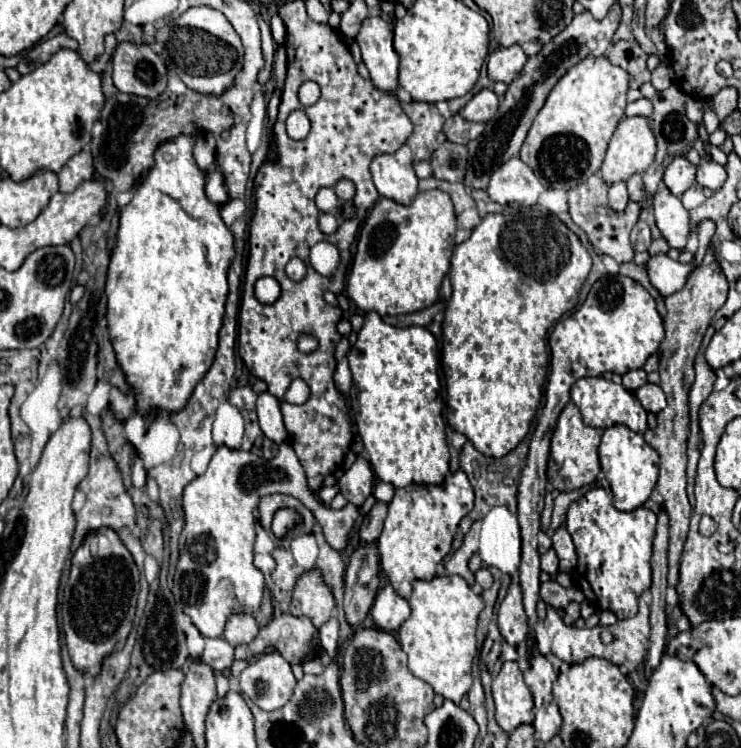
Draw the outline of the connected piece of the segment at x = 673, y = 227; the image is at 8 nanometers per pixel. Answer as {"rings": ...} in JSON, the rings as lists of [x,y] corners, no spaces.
{"rings":[[[663,186],[653,196],[651,206],[663,238],[669,242],[671,248],[683,250],[687,244],[687,232],[691,226],[689,226],[689,214],[683,208],[681,200],[675,194],[671,194],[667,186]]]}

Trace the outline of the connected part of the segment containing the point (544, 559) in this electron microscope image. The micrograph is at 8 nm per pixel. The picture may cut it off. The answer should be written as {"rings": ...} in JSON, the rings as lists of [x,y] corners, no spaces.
{"rings":[[[553,548],[547,550],[547,552],[541,556],[541,570],[547,572],[547,574],[551,574],[551,576],[557,574],[557,570],[559,570],[559,560],[557,560],[557,554],[555,554]]]}

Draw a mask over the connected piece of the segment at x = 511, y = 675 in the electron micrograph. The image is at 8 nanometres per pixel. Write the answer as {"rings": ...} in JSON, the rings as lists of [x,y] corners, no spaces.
{"rings":[[[505,662],[501,672],[493,678],[493,698],[497,724],[505,732],[513,732],[517,726],[533,722],[533,696],[525,686],[517,662]]]}

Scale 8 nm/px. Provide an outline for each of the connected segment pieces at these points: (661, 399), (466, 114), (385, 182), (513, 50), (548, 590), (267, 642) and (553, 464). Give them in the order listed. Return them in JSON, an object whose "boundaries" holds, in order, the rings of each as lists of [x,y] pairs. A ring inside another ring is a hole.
{"boundaries":[[[[643,384],[637,392],[635,392],[635,396],[637,396],[637,400],[641,402],[641,406],[647,410],[647,412],[653,412],[653,414],[657,414],[657,412],[661,412],[667,404],[665,404],[665,394],[663,394],[663,390],[657,386],[657,384]]],[[[483,88],[481,92],[477,92],[467,102],[467,106],[463,108],[461,116],[465,120],[471,120],[471,122],[487,122],[497,112],[497,106],[499,106],[499,100],[497,100],[495,92],[489,90],[489,88]]],[[[393,154],[375,156],[371,162],[371,174],[377,192],[399,204],[409,204],[411,196],[417,192],[413,166],[399,164]]],[[[517,44],[509,48],[497,48],[487,62],[489,78],[495,82],[511,84],[511,80],[521,72],[525,62],[527,62],[527,54]]],[[[543,582],[541,584],[541,598],[553,608],[567,608],[571,600],[583,602],[583,592],[579,588],[563,588],[557,582]]],[[[283,612],[267,626],[263,626],[253,642],[237,646],[235,658],[245,660],[273,646],[289,664],[301,664],[303,656],[315,652],[315,636],[317,628],[307,616],[293,616],[291,612]]],[[[569,402],[563,408],[557,420],[553,438],[551,438],[551,454],[549,454],[549,464],[547,464],[551,486],[557,488],[559,492],[569,492],[585,484],[591,484],[601,470],[599,454],[597,454],[599,442],[601,442],[601,434],[595,428],[587,426],[579,414],[579,408],[573,402]]]]}

